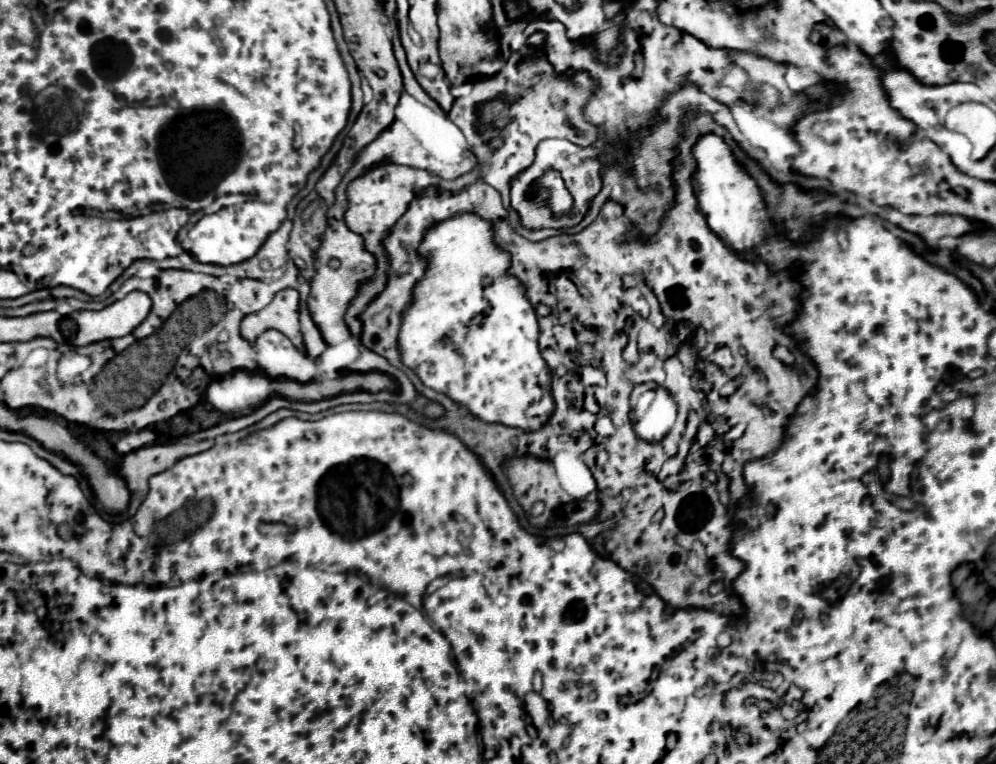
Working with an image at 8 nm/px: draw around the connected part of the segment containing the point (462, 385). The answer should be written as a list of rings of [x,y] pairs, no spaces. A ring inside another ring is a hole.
[[[468,211],[438,221],[424,233],[418,255],[426,259],[426,271],[424,277],[416,281],[412,301],[402,313],[398,333],[402,363],[412,367],[426,387],[448,395],[474,417],[486,423],[518,427],[526,433],[538,431],[546,419],[524,415],[524,411],[542,397],[538,373],[544,369],[546,361],[538,349],[538,317],[526,295],[526,285],[510,273],[512,255],[494,241],[494,223]],[[486,277],[494,277],[490,285],[486,285]]]

